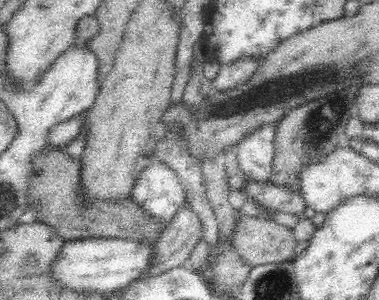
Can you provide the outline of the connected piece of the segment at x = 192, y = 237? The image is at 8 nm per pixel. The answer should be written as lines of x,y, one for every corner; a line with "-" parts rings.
185,193
183,202
175,211
173,218
162,228
156,238
158,263
149,274
159,274
188,263
194,246
202,239
203,223
201,217
192,209
190,198

